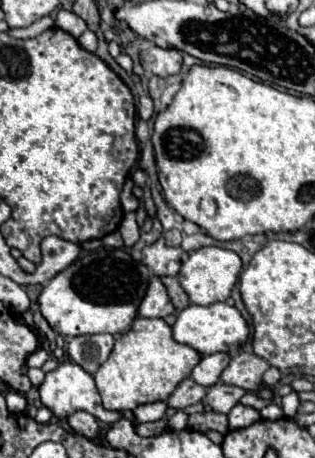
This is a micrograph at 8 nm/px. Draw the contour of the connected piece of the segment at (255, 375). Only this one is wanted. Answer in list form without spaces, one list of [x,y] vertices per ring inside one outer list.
[[[240,352],[240,354],[232,356],[230,366],[222,372],[220,380],[224,384],[238,386],[248,392],[256,392],[262,384],[262,376],[268,368],[270,368],[270,364],[264,358],[260,358],[256,354]]]

